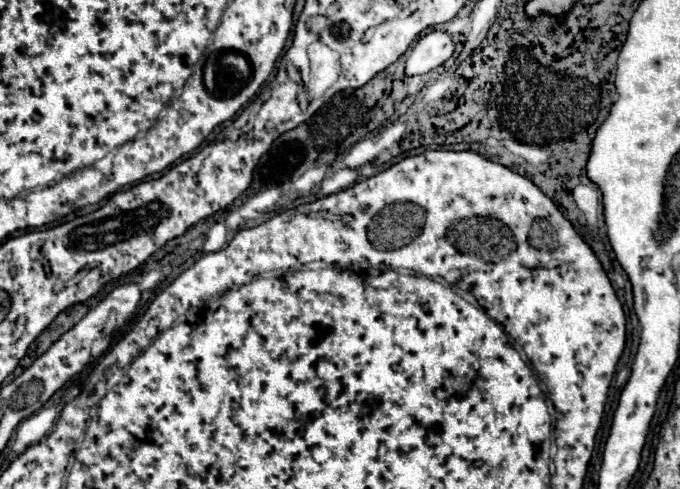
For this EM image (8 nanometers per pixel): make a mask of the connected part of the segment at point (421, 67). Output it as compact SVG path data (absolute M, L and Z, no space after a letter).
M430 31L418 39L406 59L406 75L422 75L440 67L454 53L454 39L446 31Z

